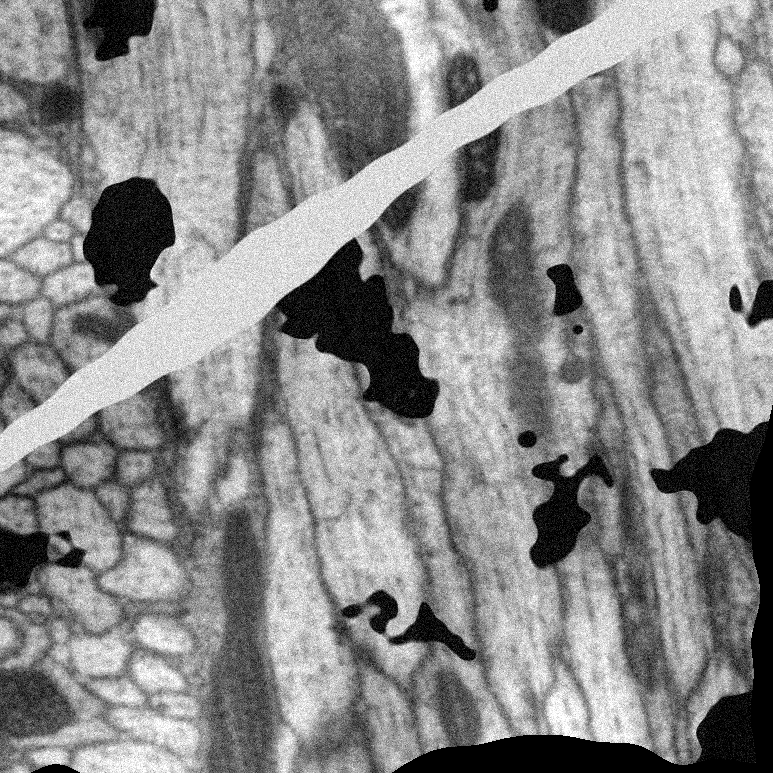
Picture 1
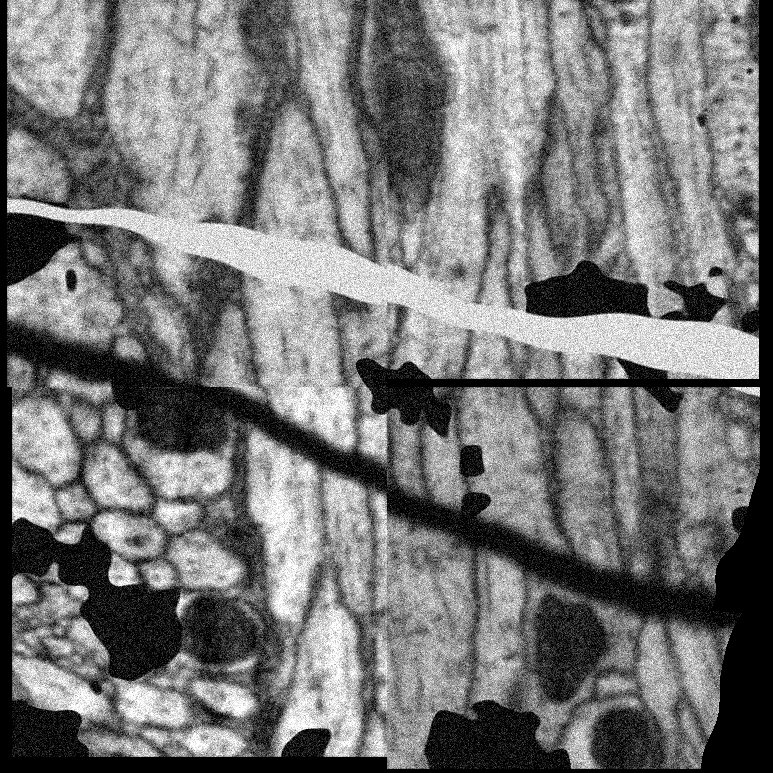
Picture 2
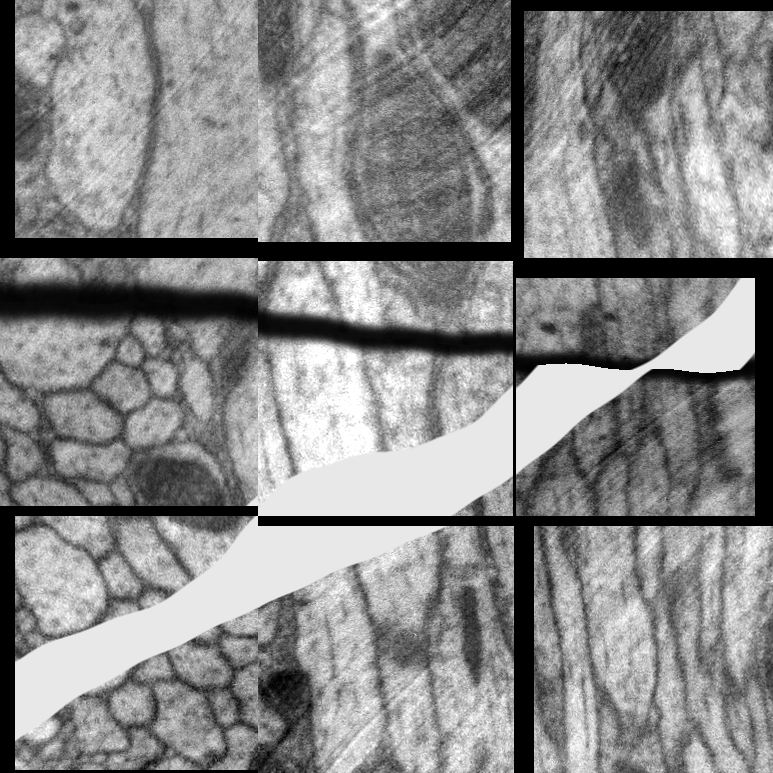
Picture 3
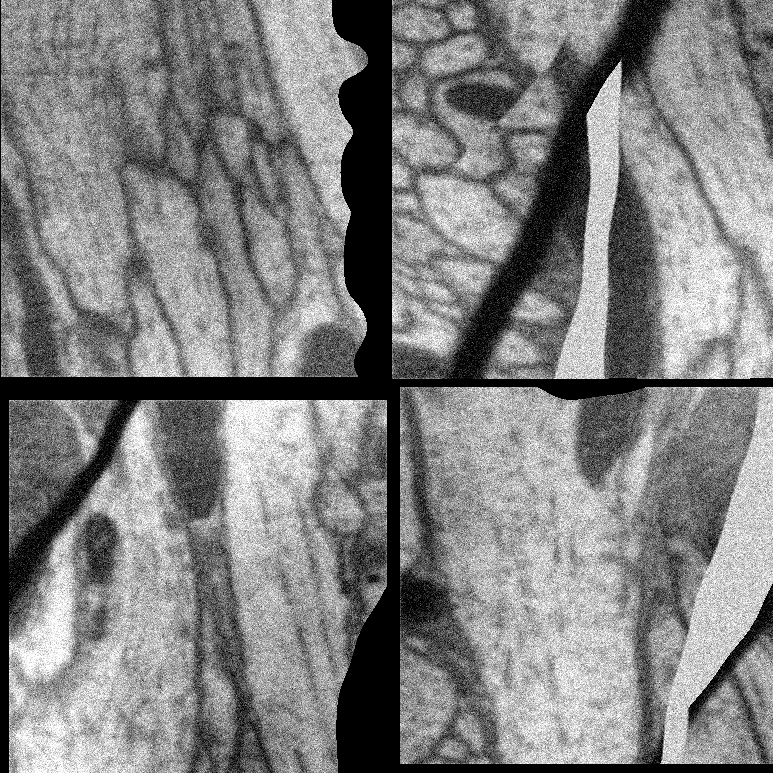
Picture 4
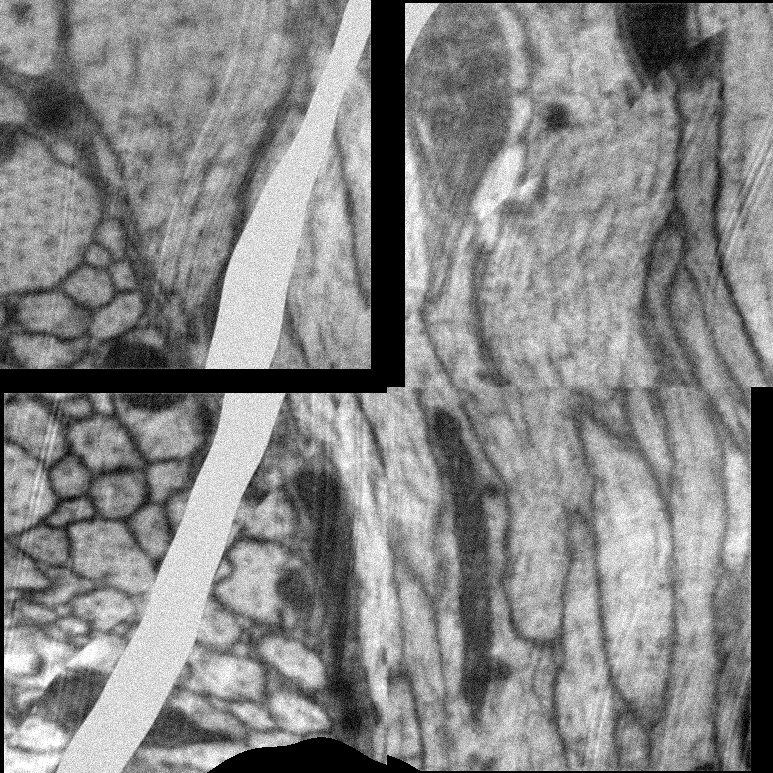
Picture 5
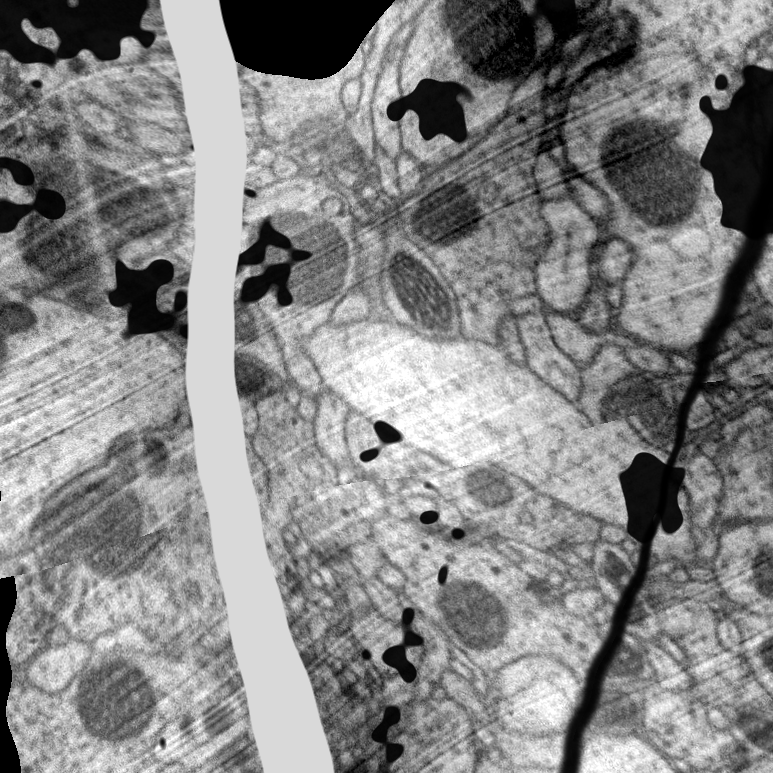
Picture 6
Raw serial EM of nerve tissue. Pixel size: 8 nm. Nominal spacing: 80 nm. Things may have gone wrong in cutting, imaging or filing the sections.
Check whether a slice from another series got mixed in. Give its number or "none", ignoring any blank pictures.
6

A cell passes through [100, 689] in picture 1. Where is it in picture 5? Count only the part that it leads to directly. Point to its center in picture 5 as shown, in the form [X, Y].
[255, 716]

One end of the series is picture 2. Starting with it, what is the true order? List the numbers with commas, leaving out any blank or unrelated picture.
2, 3, 5, 4, 1

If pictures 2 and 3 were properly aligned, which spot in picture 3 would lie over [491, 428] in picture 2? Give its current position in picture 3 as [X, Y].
[561, 499]

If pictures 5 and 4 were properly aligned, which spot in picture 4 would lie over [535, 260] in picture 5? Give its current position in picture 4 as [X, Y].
[68, 707]

